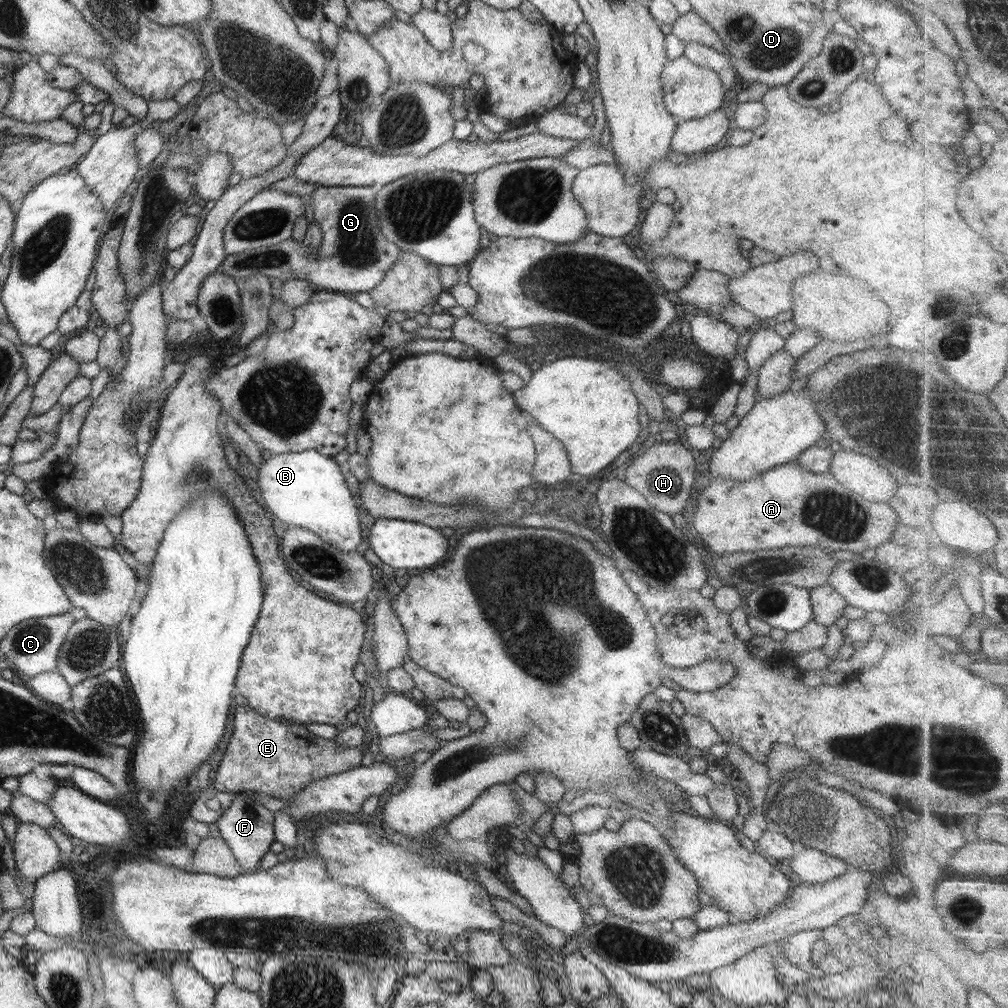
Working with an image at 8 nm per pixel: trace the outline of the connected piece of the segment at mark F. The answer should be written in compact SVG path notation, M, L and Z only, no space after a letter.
M251 794L239 796L229 804L229 808L216 820L221 840L231 850L237 864L243 872L255 871L259 865L259 859L269 850L269 844L274 841L273 830L274 813L256 804L251 799Z

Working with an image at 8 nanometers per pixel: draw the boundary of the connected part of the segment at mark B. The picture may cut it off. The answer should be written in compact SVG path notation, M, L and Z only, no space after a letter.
M313 449L285 452L285 454L271 453L261 462L259 469L257 468L257 484L261 492L261 499L265 501L267 509L275 515L277 520L285 522L287 526L309 530L321 541L346 552L346 554L363 547L355 499L345 485L342 467L337 465L332 457L323 456Z

